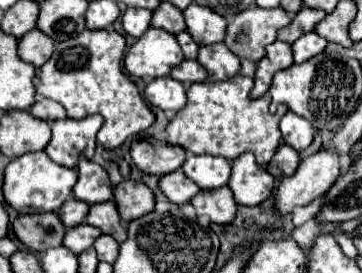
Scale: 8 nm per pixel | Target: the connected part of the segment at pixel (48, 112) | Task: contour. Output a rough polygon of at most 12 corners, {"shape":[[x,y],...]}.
{"shape":[[39,99],[31,115],[53,123],[67,117],[63,105]]}

